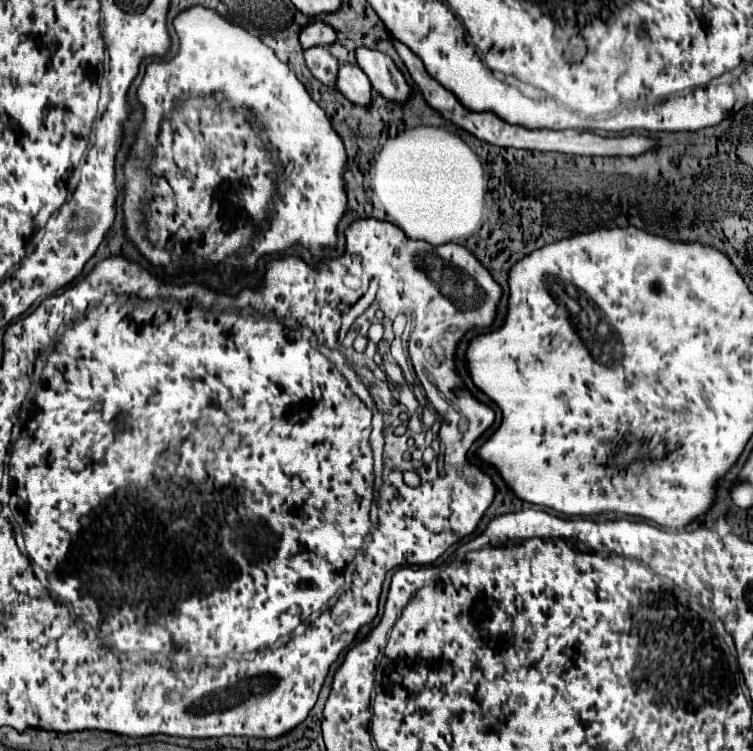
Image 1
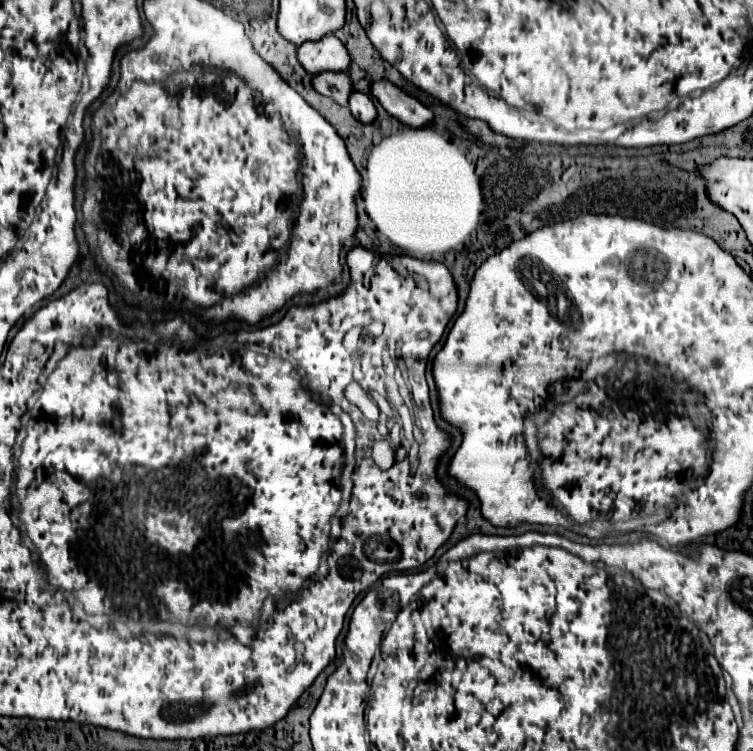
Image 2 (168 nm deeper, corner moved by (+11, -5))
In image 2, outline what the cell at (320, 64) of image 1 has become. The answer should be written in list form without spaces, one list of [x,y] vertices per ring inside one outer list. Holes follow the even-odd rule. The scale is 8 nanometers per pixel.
[[[322,72],[320,76],[312,78],[314,90],[320,92],[322,96],[332,98],[340,106],[348,106],[348,98],[354,92],[352,90],[352,80],[348,74],[338,74],[338,72]]]

